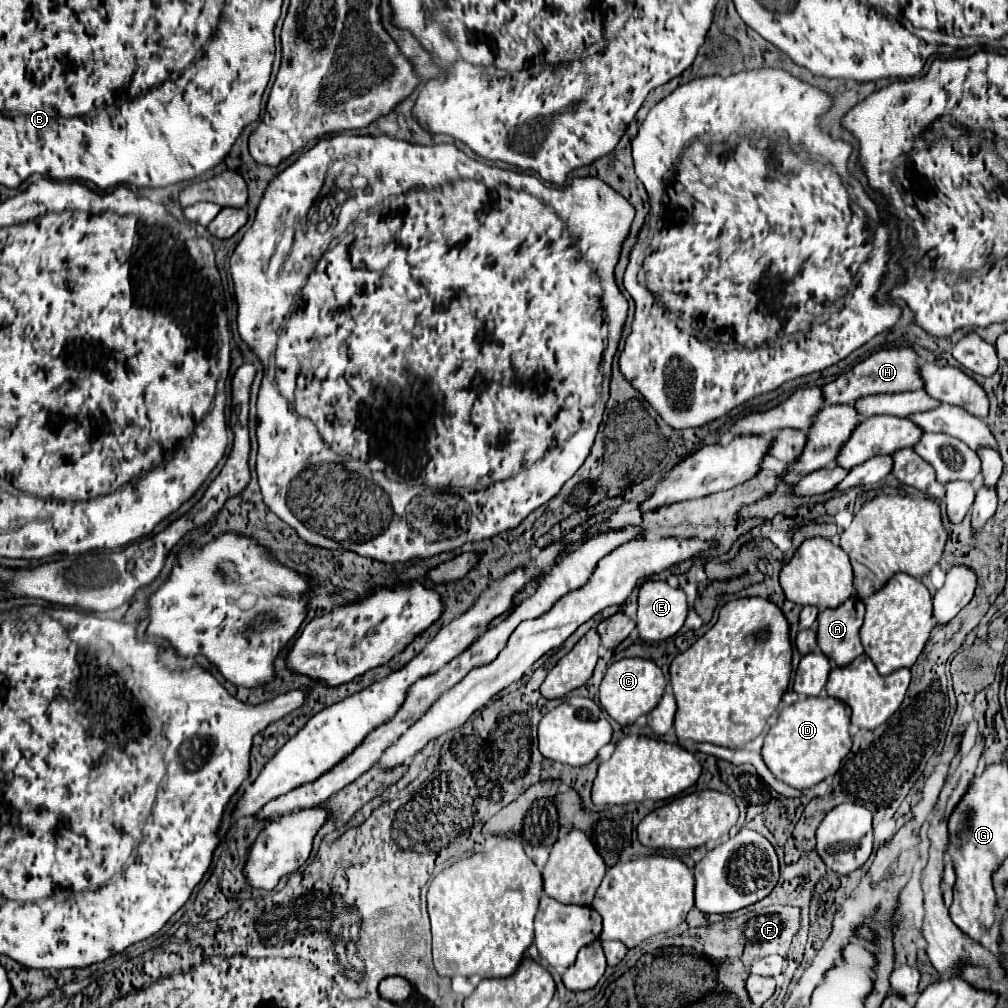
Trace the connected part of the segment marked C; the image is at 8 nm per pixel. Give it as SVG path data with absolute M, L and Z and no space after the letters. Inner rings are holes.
M621 659L607 669L599 687L599 701L611 719L615 719L619 725L631 725L641 715L647 715L659 703L665 685L667 681L665 681L663 671L653 661Z

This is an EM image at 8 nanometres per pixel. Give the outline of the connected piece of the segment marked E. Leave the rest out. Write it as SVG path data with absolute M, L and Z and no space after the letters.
M645 581L639 587L639 609L637 609L637 631L643 641L663 641L673 637L687 617L687 599L681 589L669 587L667 581Z

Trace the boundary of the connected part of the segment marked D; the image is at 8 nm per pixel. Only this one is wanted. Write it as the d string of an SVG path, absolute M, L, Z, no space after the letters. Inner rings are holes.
M803 697L785 707L777 723L765 735L761 749L765 765L779 781L793 789L809 789L821 783L825 777L837 773L841 759L851 749L849 717L849 705L833 697Z

